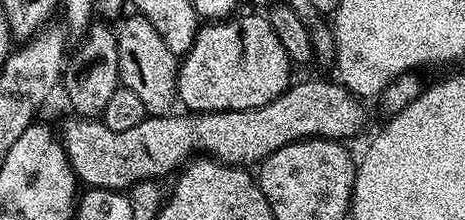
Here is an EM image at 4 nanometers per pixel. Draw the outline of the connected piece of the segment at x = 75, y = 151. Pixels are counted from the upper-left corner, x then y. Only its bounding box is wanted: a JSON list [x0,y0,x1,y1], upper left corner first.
[60,80,366,191]

